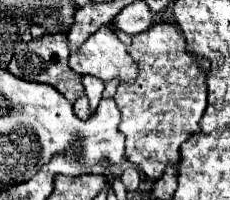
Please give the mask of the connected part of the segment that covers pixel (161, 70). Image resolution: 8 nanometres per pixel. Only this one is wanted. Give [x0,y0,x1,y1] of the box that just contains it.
[116,23,208,179]

